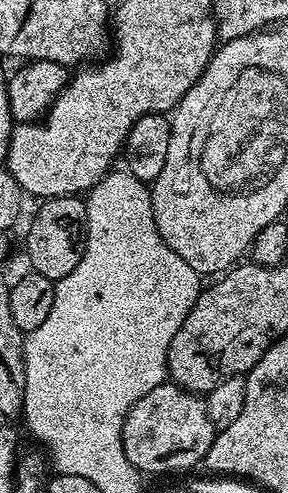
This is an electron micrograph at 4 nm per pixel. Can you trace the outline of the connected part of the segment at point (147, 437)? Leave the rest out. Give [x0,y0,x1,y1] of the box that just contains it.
[122,383,217,474]

